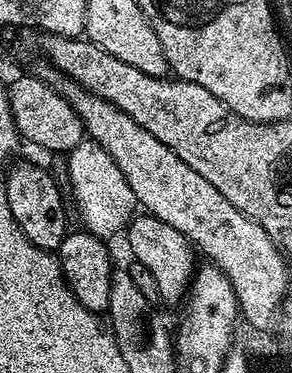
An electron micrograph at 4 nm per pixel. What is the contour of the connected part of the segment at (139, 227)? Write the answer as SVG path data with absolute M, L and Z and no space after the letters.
M145 213L130 219L125 228L126 243L130 246L133 262L144 265L156 280L159 300L164 304L177 306L189 291L190 280L196 270L193 246L179 230L173 229L167 222L160 221Z

